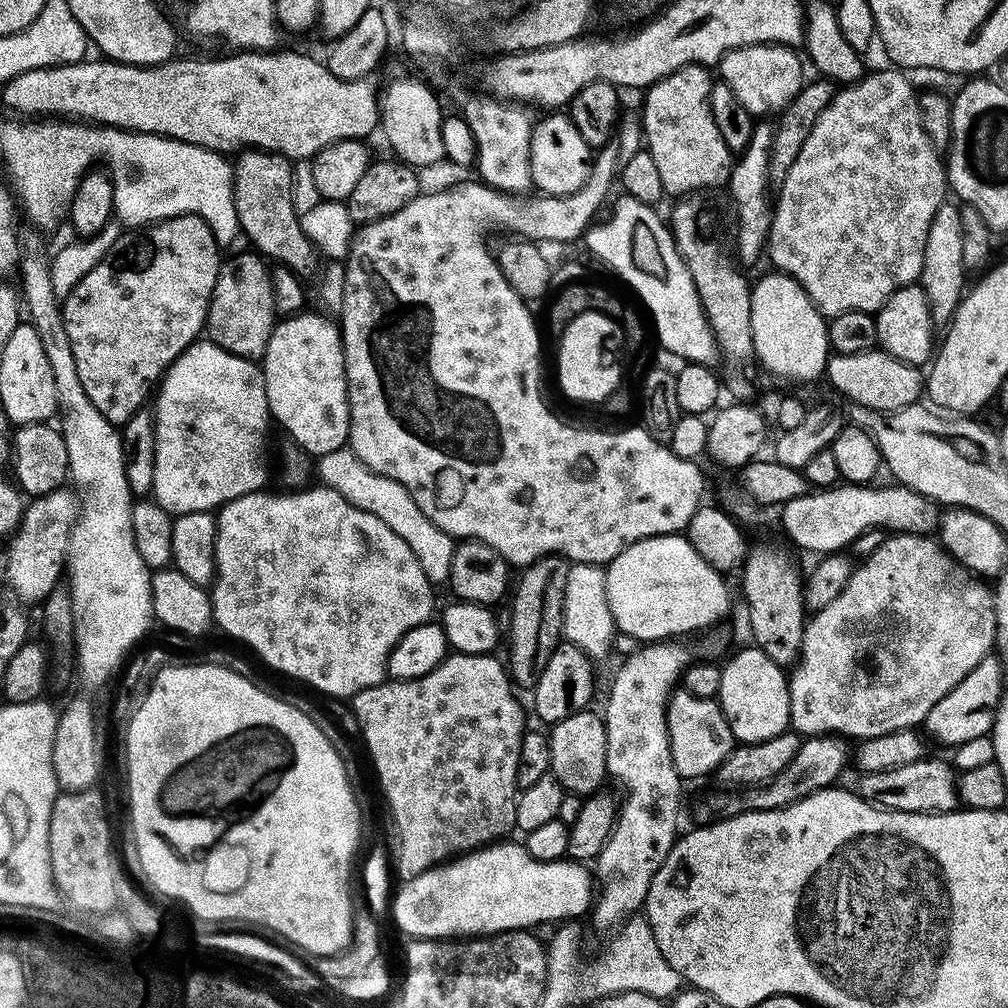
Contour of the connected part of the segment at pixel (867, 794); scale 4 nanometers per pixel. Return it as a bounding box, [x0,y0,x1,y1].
[858,758,960,812]

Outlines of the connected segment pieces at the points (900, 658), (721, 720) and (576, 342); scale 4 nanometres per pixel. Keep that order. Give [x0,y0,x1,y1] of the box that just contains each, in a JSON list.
[[788,535,996,742],[668,690,734,781],[556,312,626,404]]

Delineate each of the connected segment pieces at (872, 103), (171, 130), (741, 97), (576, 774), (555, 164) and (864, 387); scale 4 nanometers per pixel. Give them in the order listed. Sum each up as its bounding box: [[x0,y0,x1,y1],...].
[[766,66,946,318],[2,50,382,162],[719,44,806,118],[548,710,608,798],[530,114,593,196],[826,350,926,412]]

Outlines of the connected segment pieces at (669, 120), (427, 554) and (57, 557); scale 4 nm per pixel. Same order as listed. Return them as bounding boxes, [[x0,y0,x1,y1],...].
[[642,64,734,198],[315,446,456,586],[4,486,78,605]]

